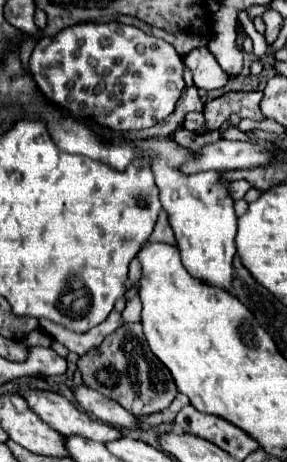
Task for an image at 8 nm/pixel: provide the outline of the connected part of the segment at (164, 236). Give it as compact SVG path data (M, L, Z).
M166 210L160 212L158 222L156 222L156 228L154 228L152 236L150 236L150 242L164 242L164 244L172 244L172 246L176 246L176 236L174 236L174 232L172 232L172 228L170 228Z

